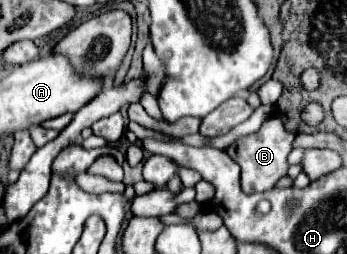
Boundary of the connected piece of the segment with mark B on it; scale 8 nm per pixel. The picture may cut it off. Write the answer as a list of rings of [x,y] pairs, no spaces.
[[[268,118],[262,128],[250,136],[236,140],[226,152],[242,168],[242,190],[244,192],[264,192],[276,186],[276,182],[288,174],[288,154],[292,152],[296,134],[288,132],[280,118]]]

